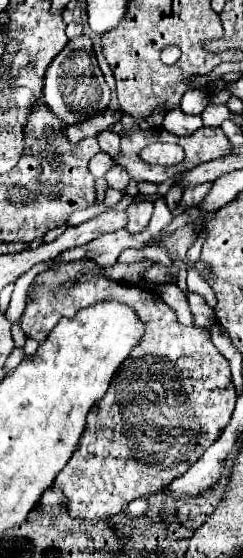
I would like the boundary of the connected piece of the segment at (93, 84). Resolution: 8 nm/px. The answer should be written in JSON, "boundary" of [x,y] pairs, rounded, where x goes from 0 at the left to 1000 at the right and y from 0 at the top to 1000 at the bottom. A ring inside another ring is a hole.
{"boundary":[[[313,66],[296,81],[272,81],[272,91],[247,91],[222,102],[222,113],[189,124],[181,142],[181,177],[198,192],[272,220],[329,220],[412,199],[453,185],[453,156],[428,145],[428,134],[387,102],[387,88],[362,66]]]}

